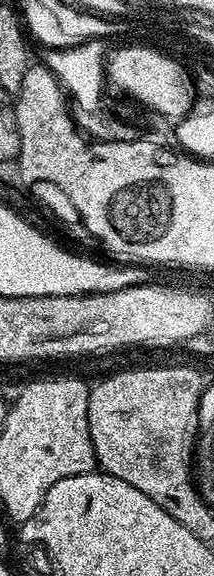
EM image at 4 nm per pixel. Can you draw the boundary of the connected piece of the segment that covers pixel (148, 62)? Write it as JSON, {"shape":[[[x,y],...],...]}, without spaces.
{"shape":[[[123,47],[110,56],[107,77],[123,91],[161,115],[180,119],[192,109],[196,89],[192,75],[183,63],[154,47]]]}

